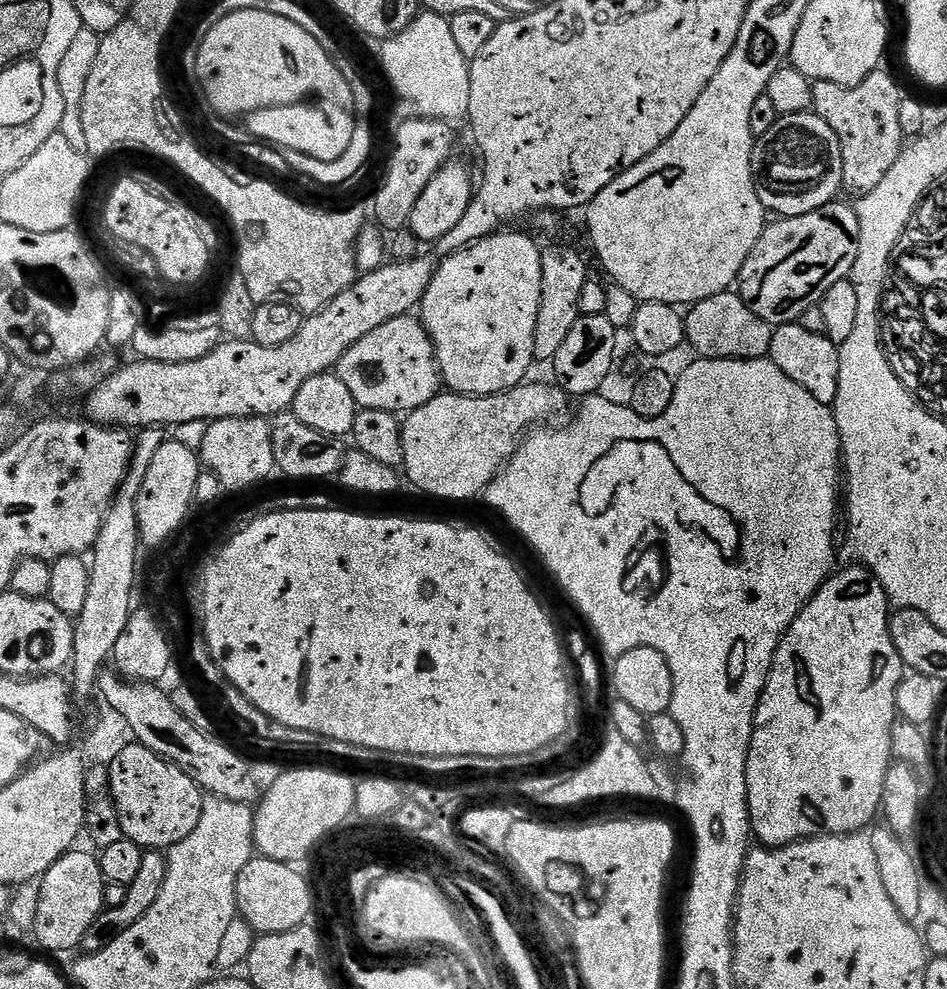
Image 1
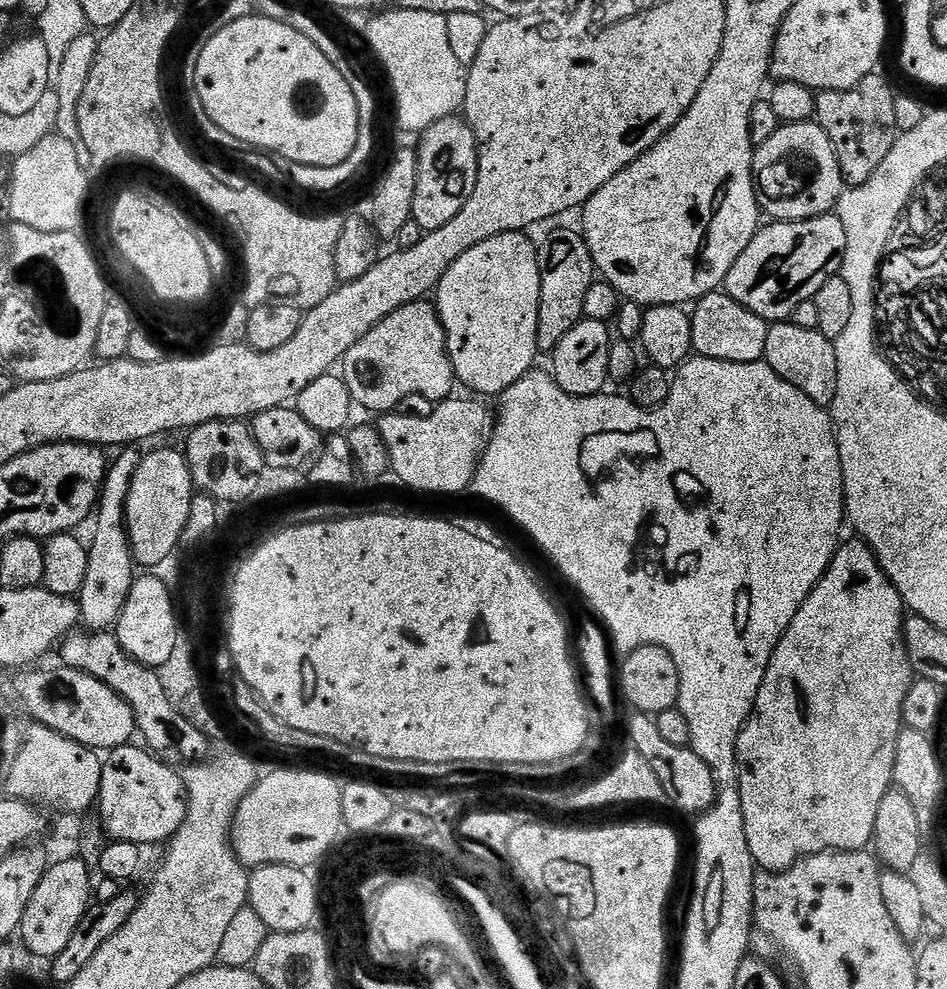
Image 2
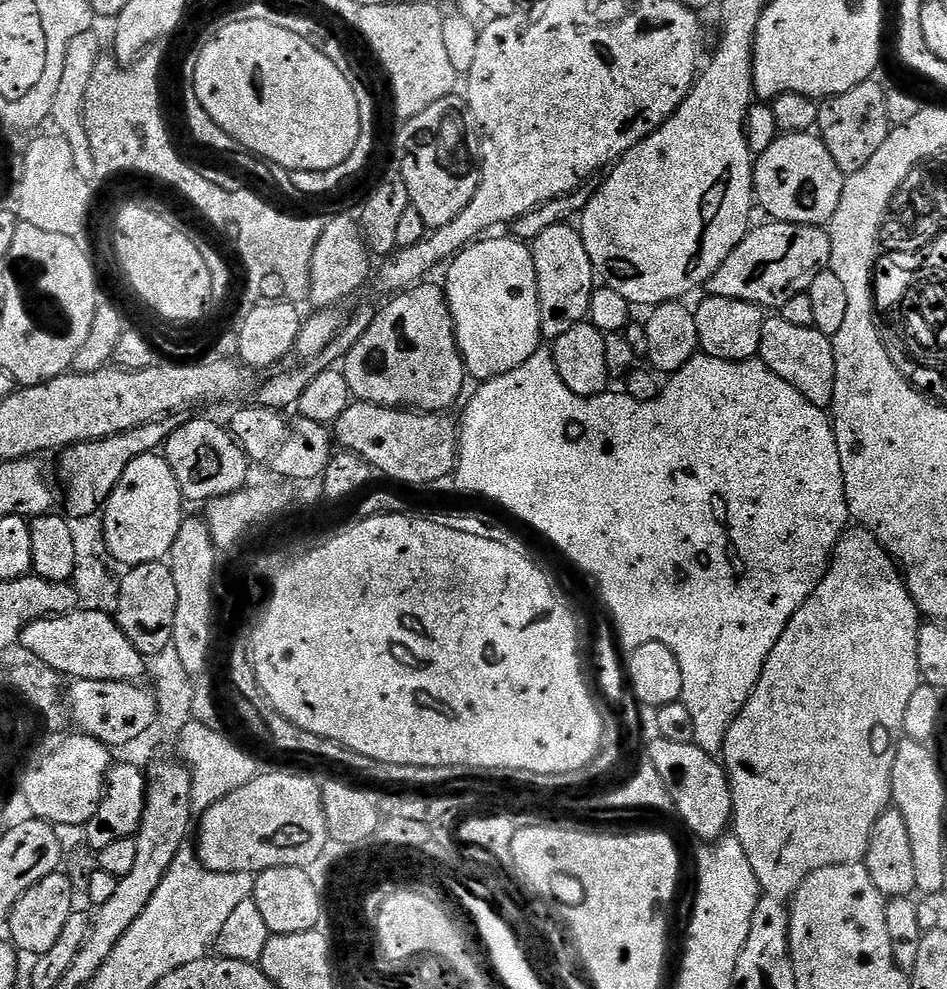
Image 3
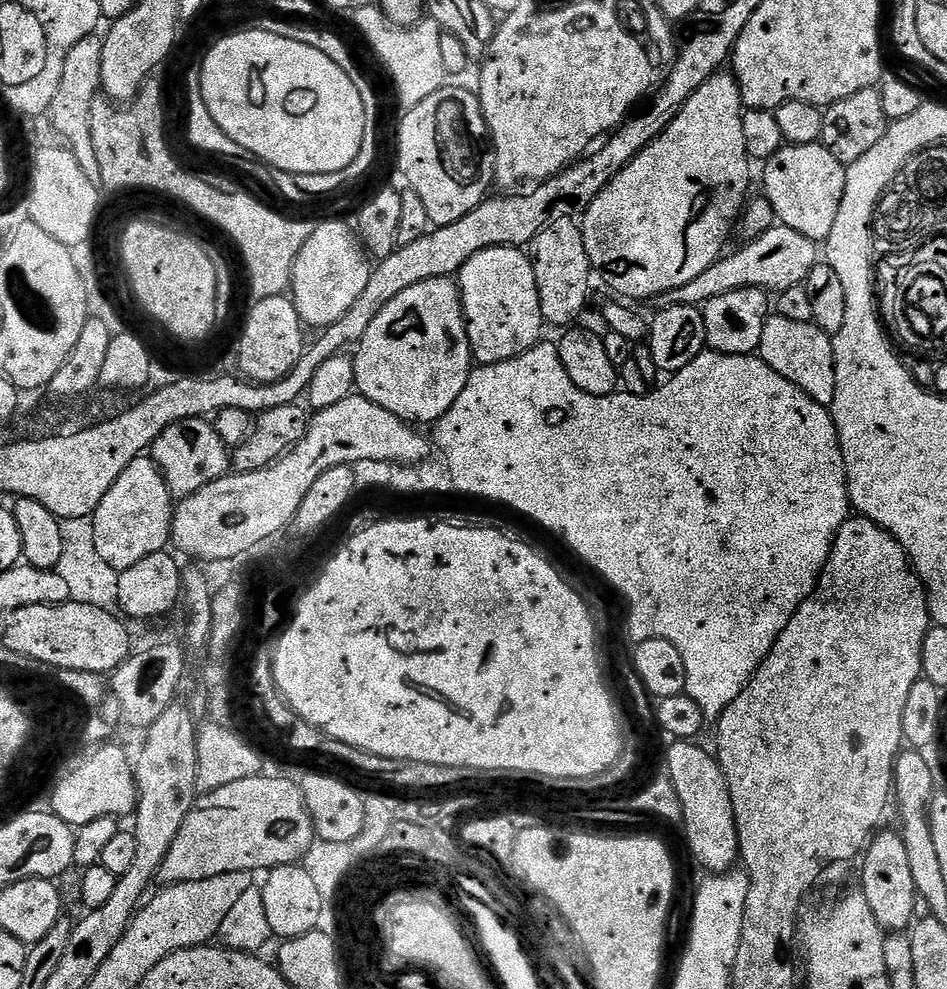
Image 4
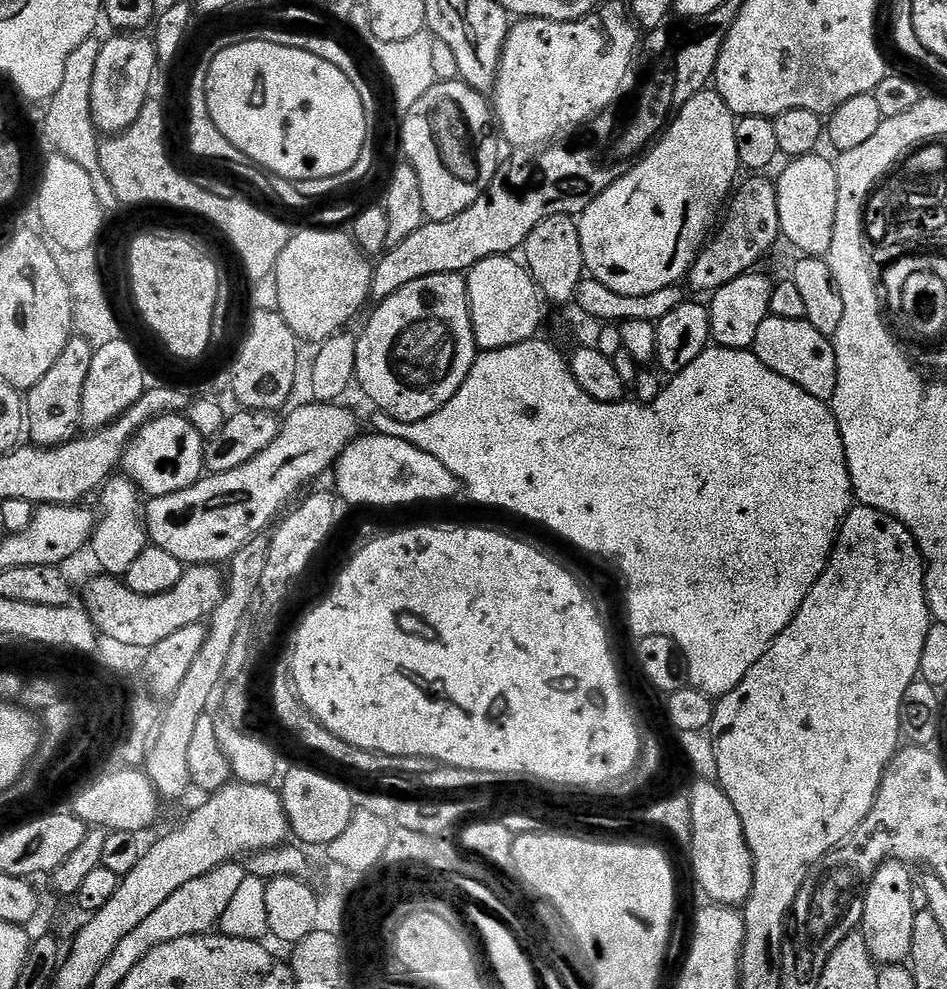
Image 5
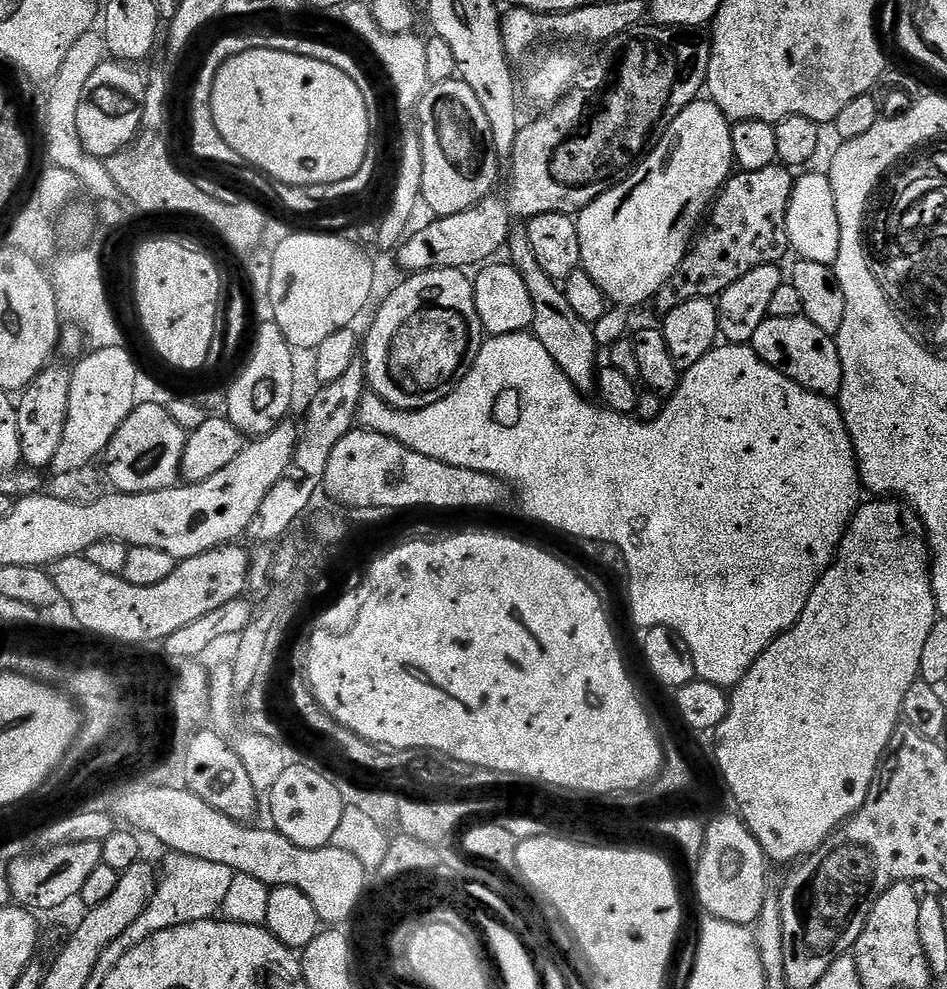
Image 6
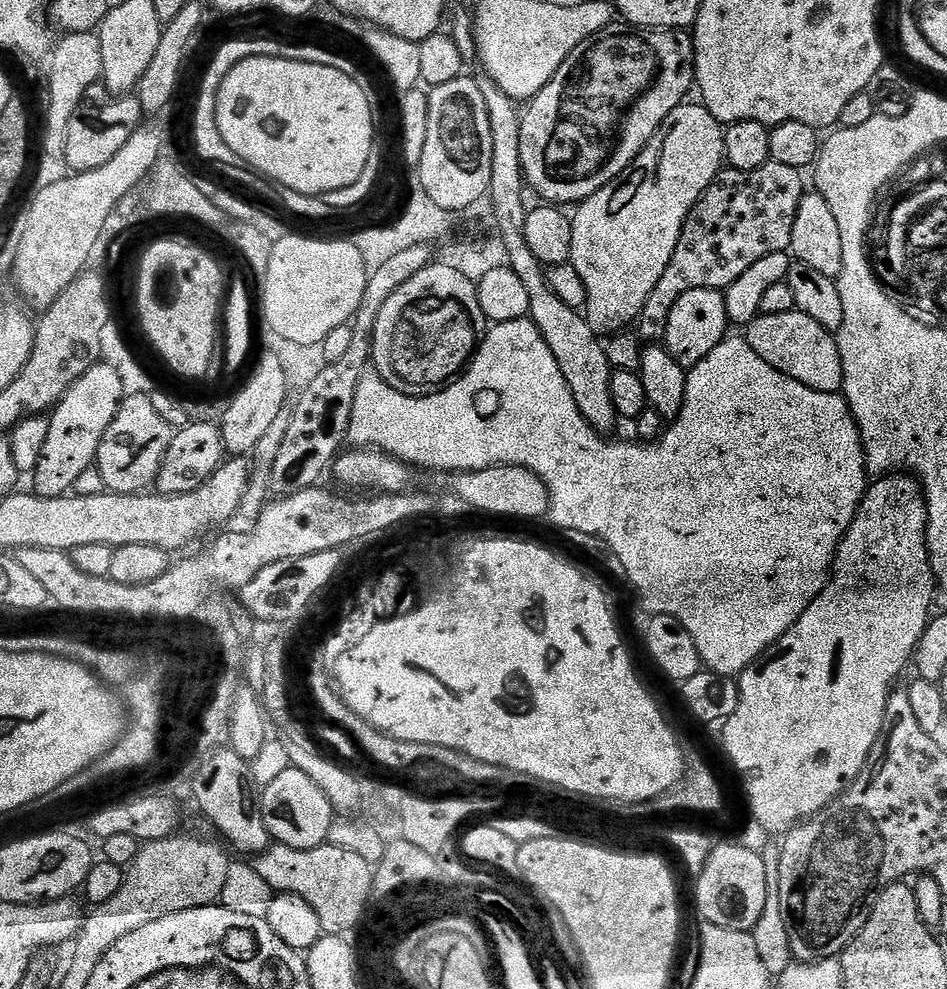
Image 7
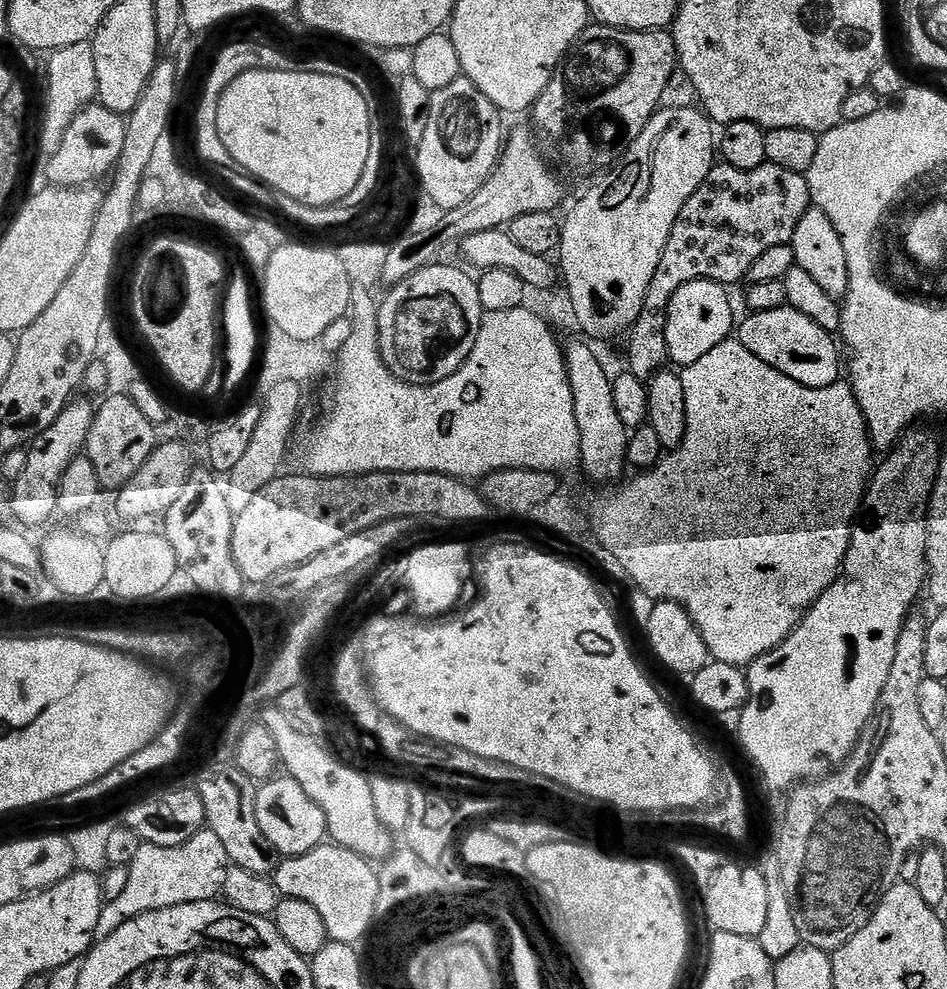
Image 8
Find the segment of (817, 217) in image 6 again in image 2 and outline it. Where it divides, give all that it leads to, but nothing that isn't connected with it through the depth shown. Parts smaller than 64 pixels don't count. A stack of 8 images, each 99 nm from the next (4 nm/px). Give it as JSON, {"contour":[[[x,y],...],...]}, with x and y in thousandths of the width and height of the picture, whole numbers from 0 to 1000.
{"contour":[[[857,121],[825,125],[810,144],[801,146],[794,159],[794,181],[798,184],[798,203],[819,224],[873,218],[893,189],[872,131]]]}

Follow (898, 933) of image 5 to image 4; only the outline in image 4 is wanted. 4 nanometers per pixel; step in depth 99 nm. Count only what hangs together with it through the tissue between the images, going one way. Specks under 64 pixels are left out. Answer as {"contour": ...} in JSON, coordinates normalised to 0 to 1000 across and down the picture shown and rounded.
{"contour":[[[929,839],[922,844],[914,860],[911,862],[912,879],[908,882],[907,897],[912,903],[923,928],[935,943],[954,943],[964,933],[965,908],[967,897],[961,881],[961,871],[957,863],[957,851],[949,840],[933,841]]]}

